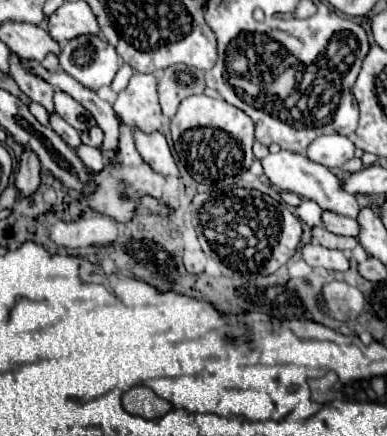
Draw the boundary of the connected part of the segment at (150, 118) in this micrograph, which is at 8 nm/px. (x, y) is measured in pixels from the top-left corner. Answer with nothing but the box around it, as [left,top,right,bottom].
[113,72,161,132]

